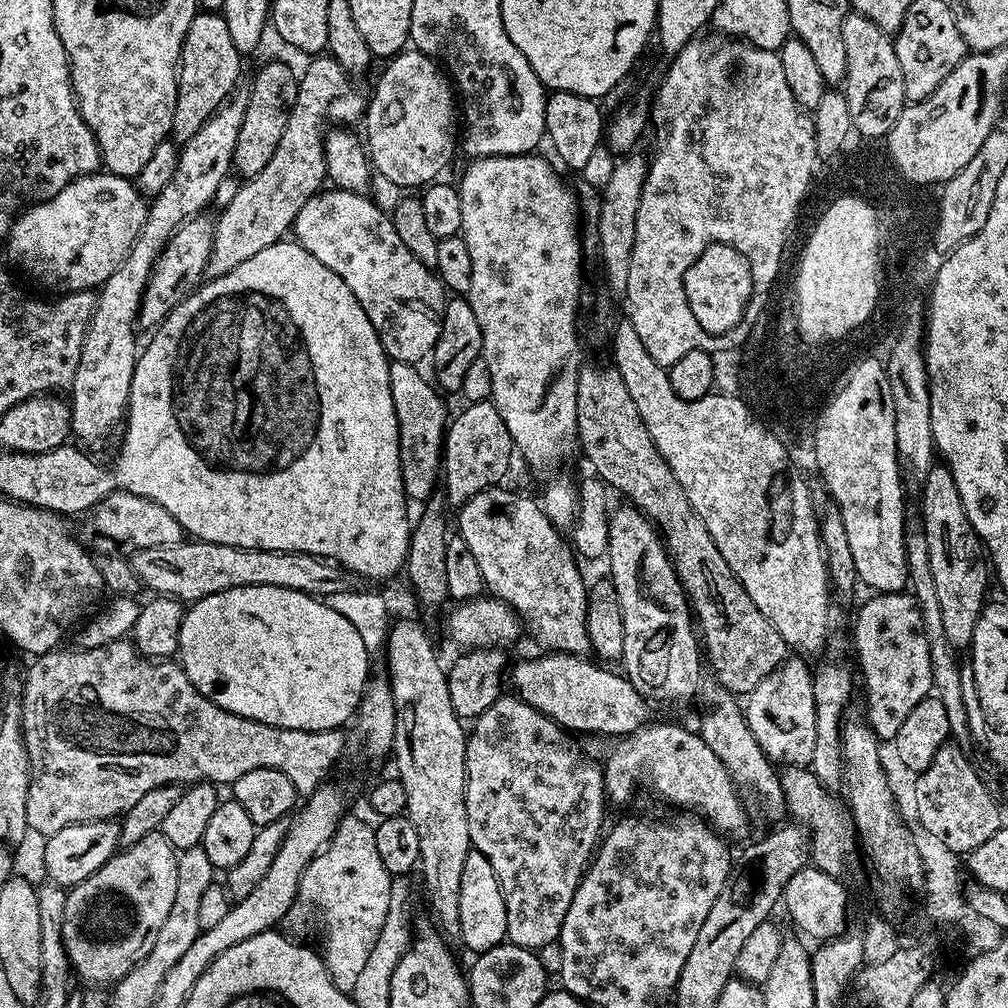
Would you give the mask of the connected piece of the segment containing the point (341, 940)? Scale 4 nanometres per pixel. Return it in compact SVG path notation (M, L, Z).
M345 815L332 841L306 866L294 902L285 914L282 928L296 938L308 938L316 931L328 936L326 963L338 990L351 994L370 959L370 950L386 926L394 899L394 878L382 866L376 829L360 816Z

